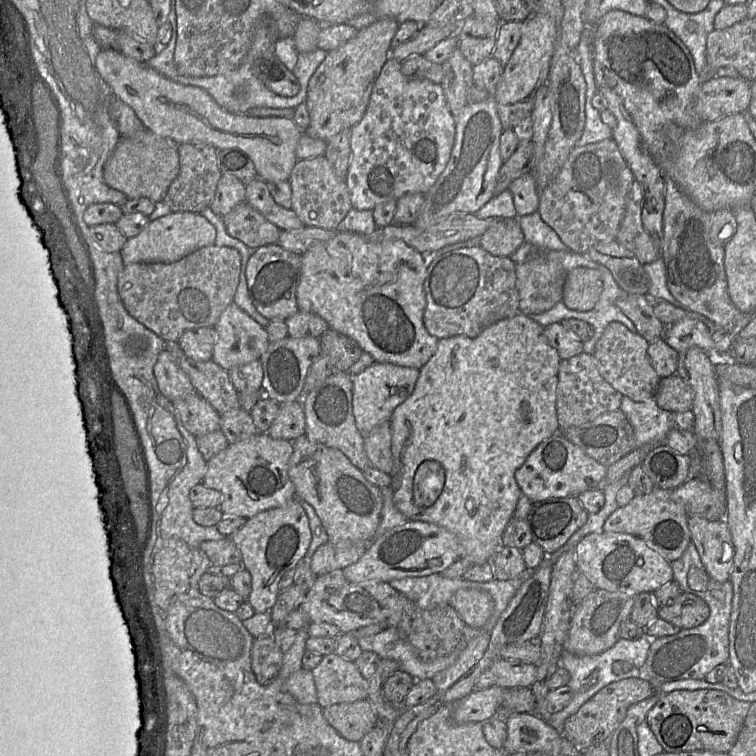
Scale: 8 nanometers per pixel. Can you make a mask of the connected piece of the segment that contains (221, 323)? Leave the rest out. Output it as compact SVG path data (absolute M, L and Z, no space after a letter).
M234 303L223 311L214 329L216 339L212 360L227 371L260 359L270 344L266 329Z

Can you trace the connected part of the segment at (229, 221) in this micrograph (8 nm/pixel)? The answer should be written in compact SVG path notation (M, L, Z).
M247 202L237 205L222 218L228 234L251 250L277 243L282 233L281 229Z

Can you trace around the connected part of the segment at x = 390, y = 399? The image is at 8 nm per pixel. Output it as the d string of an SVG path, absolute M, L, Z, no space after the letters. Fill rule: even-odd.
M373 362L364 371L352 376L353 415L364 438L379 425L390 422L394 409L413 392L419 371L412 367Z

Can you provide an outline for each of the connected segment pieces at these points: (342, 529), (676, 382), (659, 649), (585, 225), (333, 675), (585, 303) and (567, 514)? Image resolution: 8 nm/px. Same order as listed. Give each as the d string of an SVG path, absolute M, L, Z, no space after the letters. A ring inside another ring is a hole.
M304 434L293 441L293 452L291 454L291 457L288 463L288 475L295 488L295 498L299 499L300 501L307 502L314 508L316 514L318 515L318 517L320 518L322 522L323 527L325 528L327 532L328 542L331 542L334 545L338 544L339 542L351 542L351 543L370 543L371 542L381 519L383 499L381 496L380 488L370 483L369 481L367 481L364 477L363 471L361 471L356 466L354 466L345 454L343 454L340 450L336 448L327 447L314 440L310 440Z
M678 375L660 378L653 395L657 406L672 413L691 410L693 392Z
M692 541L680 558L670 562L673 579L682 592L702 598L710 609L708 619L691 629L681 629L671 636L651 639L646 662L642 668L643 676L652 684L660 685L679 680L702 680L715 666L728 664L729 623L732 610L733 588L731 582L718 582L706 571L697 549Z
M613 138L574 147L555 179L540 191L538 213L570 251L585 254L595 244L616 239L625 212L626 195L634 180L633 173Z
M335 652L323 656L311 671L317 692L317 704L322 709L367 698L369 680L361 675L354 662Z
M582 266L573 268L566 274L562 301L571 310L589 311L598 302L602 287L598 270Z
M564 497L533 502L525 519L530 528L532 542L539 545L548 556L563 546L571 535L586 523L588 516L589 513L577 497Z

